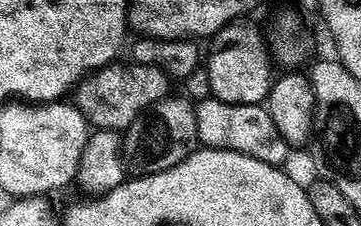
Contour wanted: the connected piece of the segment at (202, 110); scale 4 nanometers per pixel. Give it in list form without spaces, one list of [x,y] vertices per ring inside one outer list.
[[[210,96],[195,105],[197,119],[197,135],[200,146],[209,149],[228,149],[249,155],[253,159],[261,159],[270,165],[282,166],[287,157],[289,146],[277,131],[277,123],[267,114],[263,105],[238,105],[225,103],[221,99]]]

